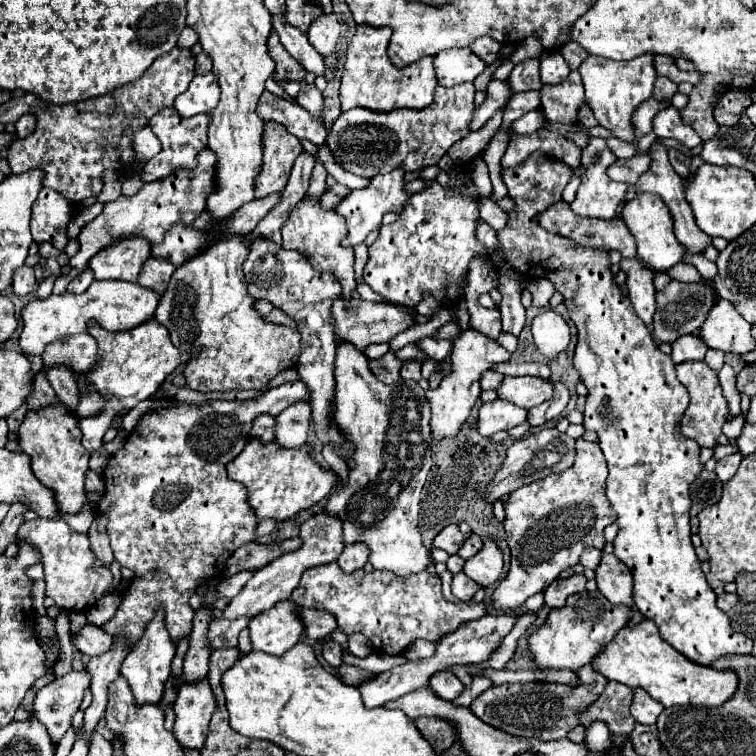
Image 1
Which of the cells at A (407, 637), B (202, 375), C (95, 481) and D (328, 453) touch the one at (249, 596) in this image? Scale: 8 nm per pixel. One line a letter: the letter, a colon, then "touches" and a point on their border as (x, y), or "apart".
A: touches (308, 569)
B: apart
C: apart
D: apart

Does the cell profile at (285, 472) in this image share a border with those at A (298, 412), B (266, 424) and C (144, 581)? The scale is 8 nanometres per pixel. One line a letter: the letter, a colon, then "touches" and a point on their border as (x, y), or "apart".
A: touches (287, 447)
B: touches (261, 439)
C: touches (242, 482)

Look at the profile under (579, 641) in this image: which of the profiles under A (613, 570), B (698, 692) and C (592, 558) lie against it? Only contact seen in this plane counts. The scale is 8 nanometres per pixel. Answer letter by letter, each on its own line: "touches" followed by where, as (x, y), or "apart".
A: touches (613, 602)
B: touches (608, 643)
C: apart

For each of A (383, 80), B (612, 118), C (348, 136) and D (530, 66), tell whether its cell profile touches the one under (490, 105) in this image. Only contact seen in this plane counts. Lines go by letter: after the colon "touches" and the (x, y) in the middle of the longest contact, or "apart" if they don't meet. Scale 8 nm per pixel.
A: apart
B: apart
C: touches (470, 119)
D: touches (510, 86)

